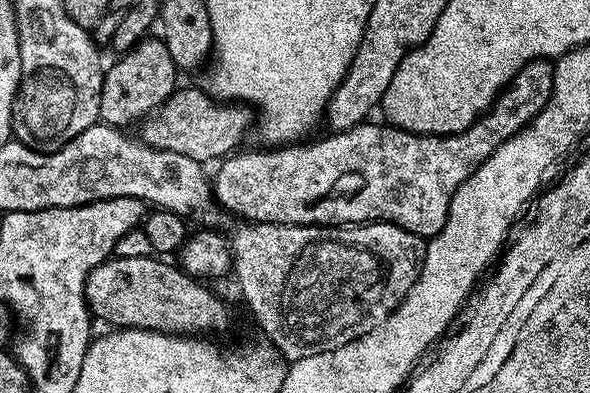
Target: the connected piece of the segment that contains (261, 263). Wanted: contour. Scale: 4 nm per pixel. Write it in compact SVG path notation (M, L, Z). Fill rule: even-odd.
M250 221L237 223L231 232L231 248L233 251L232 272L237 273L237 285L245 296L245 305L253 312L257 325L266 333L268 344L274 345L277 352L285 358L286 362L292 363L299 359L307 359L307 355L319 355L323 351L335 351L335 347L343 347L343 343L351 343L367 331L375 331L387 315L403 303L407 291L411 291L411 283L421 270L421 261L425 257L426 242L417 237L411 231L400 229L397 225L391 225L387 221L375 221L363 225L351 225L348 227L326 227L324 225L276 225L275 223L263 223L262 221Z

